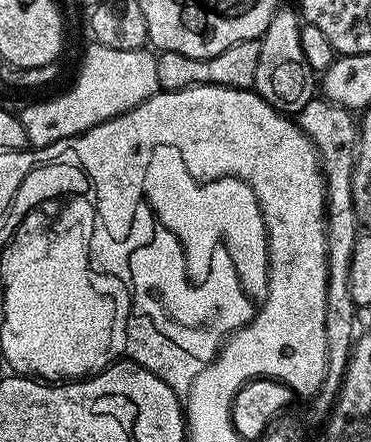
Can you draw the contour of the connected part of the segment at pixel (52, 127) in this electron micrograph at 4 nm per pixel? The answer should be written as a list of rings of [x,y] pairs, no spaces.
[[[90,43],[82,57],[82,66],[78,69],[74,86],[67,93],[51,101],[42,101],[39,105],[30,105],[20,113],[27,142],[40,151],[52,143],[78,137],[108,119],[116,119],[132,111],[132,107],[144,103],[144,99],[159,92],[157,62],[157,56],[146,47],[120,51],[116,47]]]

